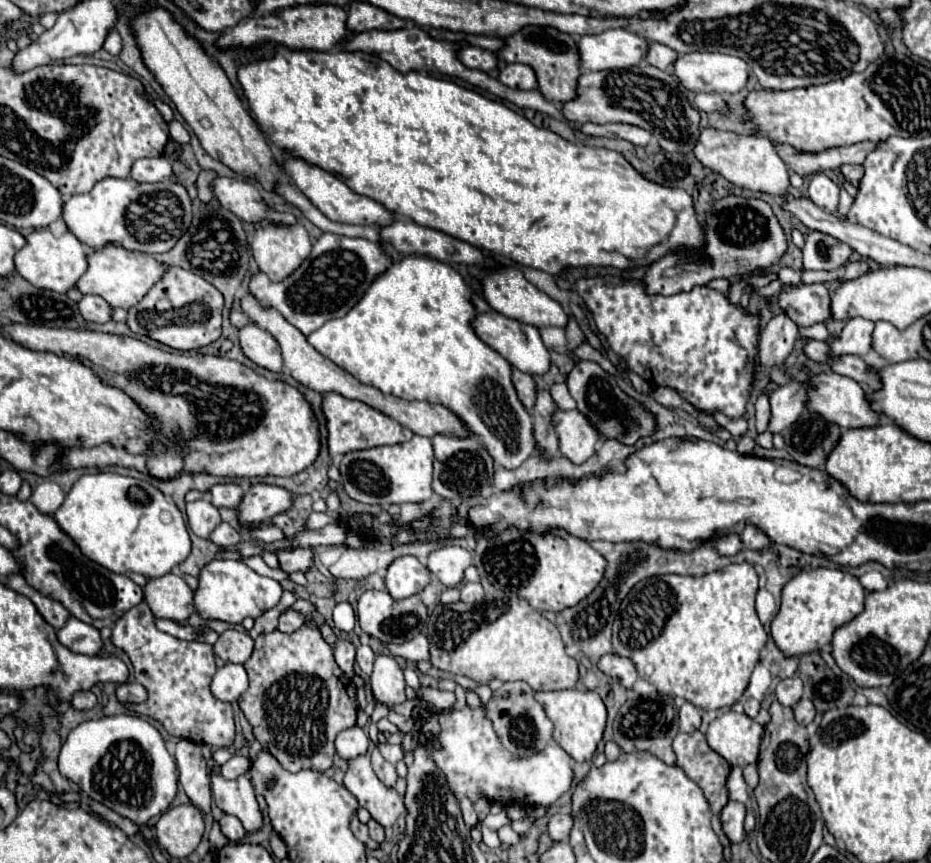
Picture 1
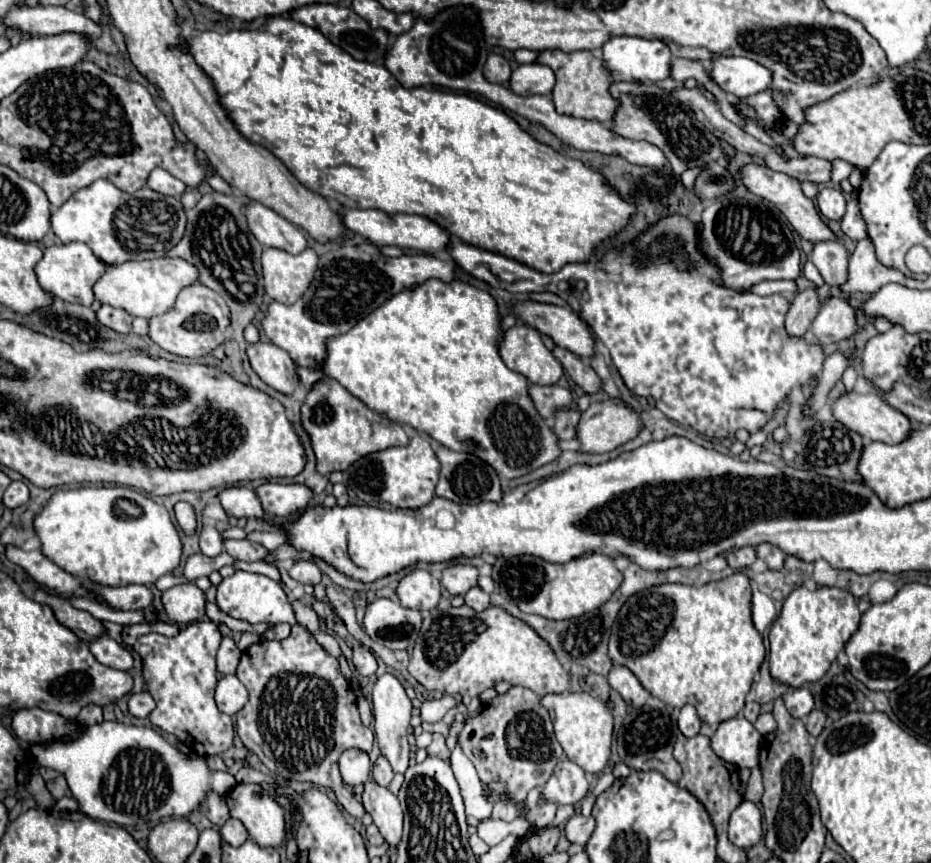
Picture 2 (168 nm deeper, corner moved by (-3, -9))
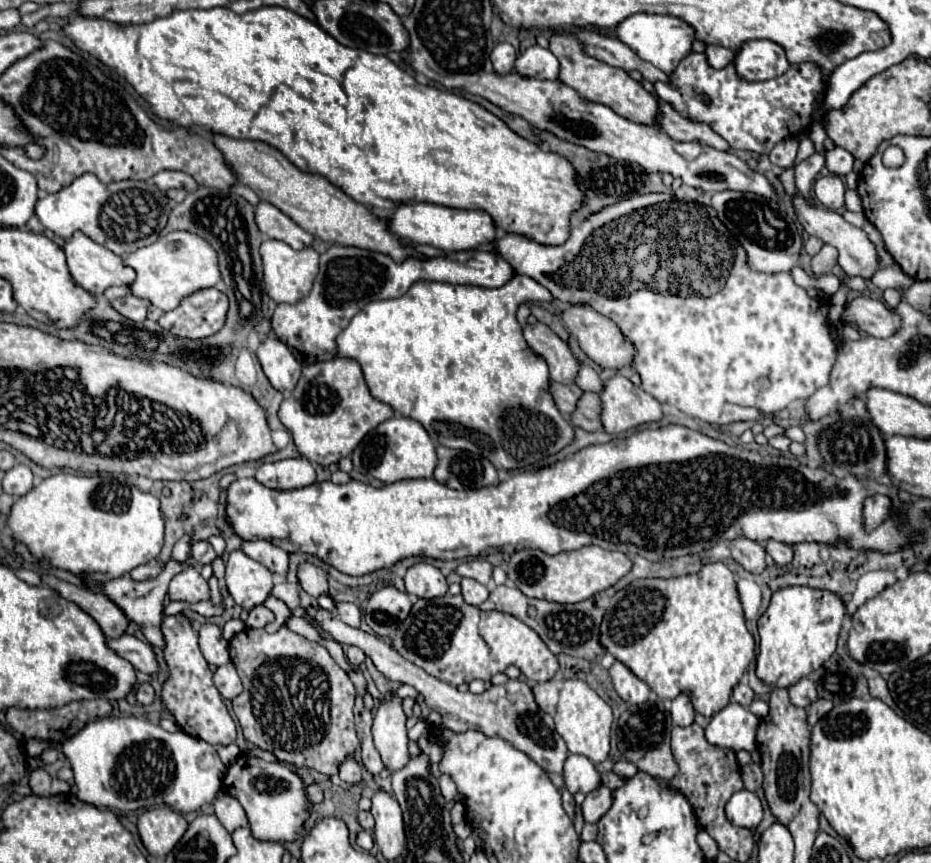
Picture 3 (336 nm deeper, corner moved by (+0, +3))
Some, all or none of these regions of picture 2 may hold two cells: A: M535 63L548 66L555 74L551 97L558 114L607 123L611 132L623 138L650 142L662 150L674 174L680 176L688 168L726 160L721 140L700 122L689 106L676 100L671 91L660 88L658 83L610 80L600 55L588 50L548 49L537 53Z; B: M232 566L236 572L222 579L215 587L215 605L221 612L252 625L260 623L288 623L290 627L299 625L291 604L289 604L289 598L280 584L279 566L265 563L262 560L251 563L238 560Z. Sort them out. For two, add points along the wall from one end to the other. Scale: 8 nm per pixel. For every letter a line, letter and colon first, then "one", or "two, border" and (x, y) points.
A: two, border (610, 80), (608, 92), (616, 102), (616, 106), (608, 124)
B: two, border (236, 570), (241, 569), (260, 573), (279, 583)

